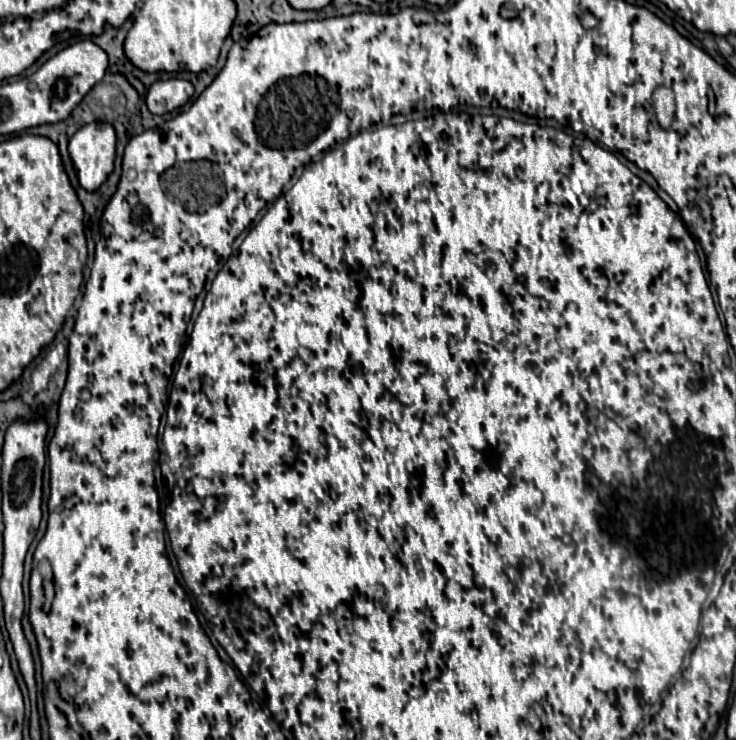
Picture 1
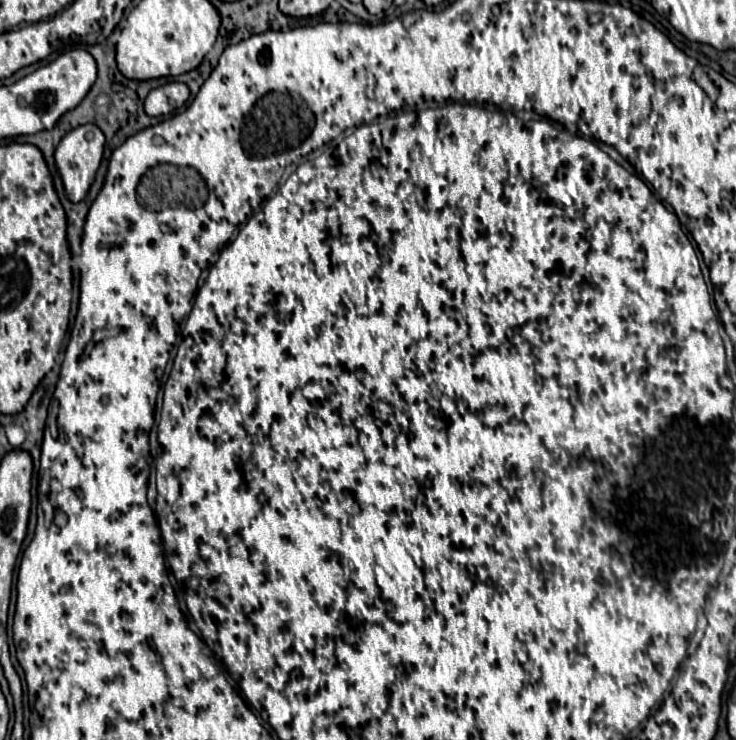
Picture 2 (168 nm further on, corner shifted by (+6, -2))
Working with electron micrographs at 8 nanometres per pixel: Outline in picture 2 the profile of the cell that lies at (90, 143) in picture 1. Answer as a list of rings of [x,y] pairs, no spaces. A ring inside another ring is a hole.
[[[81,125],[81,127],[69,131],[69,133],[61,139],[59,147],[55,149],[57,169],[59,169],[59,173],[61,173],[61,179],[63,179],[67,197],[69,197],[73,203],[85,199],[89,187],[93,185],[95,173],[97,173],[97,169],[99,169],[99,165],[101,165],[103,147],[105,147],[105,135],[103,135],[103,131],[101,131],[97,125]]]

